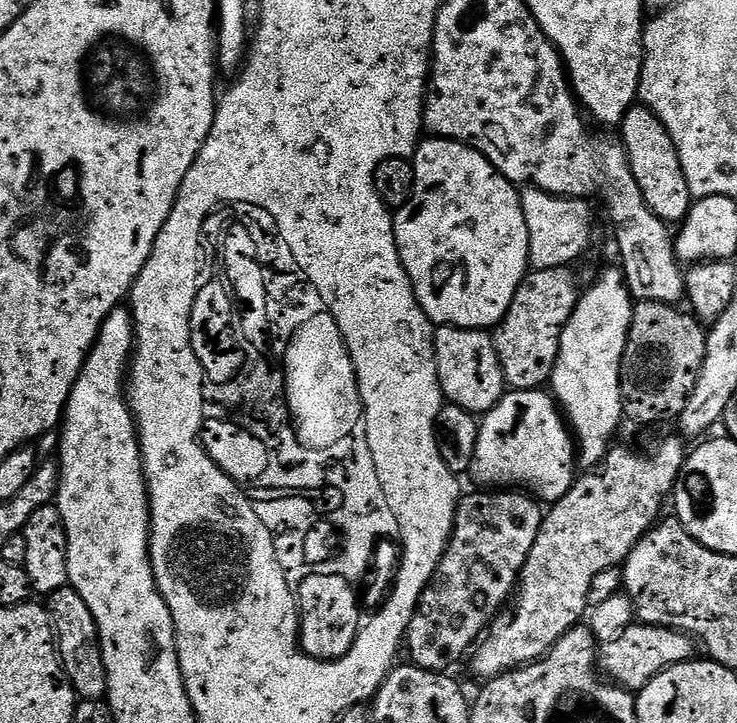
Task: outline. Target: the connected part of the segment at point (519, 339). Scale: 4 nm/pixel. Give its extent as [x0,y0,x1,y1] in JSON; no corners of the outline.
[495,267,582,392]

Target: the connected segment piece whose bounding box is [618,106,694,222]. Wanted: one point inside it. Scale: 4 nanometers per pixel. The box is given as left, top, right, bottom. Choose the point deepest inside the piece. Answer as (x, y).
(653, 158)

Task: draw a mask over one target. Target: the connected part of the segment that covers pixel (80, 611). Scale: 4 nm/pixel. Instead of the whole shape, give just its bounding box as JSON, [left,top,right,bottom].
[46,586,108,700]

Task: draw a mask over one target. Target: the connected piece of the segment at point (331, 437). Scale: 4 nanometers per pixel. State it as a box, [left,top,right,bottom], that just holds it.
[288,314,359,445]

